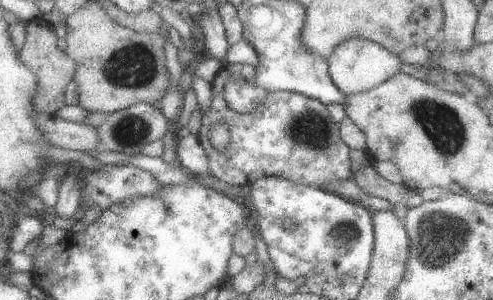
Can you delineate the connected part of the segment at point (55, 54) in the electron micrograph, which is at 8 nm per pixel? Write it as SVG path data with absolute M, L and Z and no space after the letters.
M41 17L30 19L26 23L25 42L20 49L18 56L20 62L30 68L36 74L36 94L32 98L34 109L38 112L55 115L60 108L65 106L65 90L76 70L76 63L56 45L58 36L55 31L50 30L50 24L42 22Z

